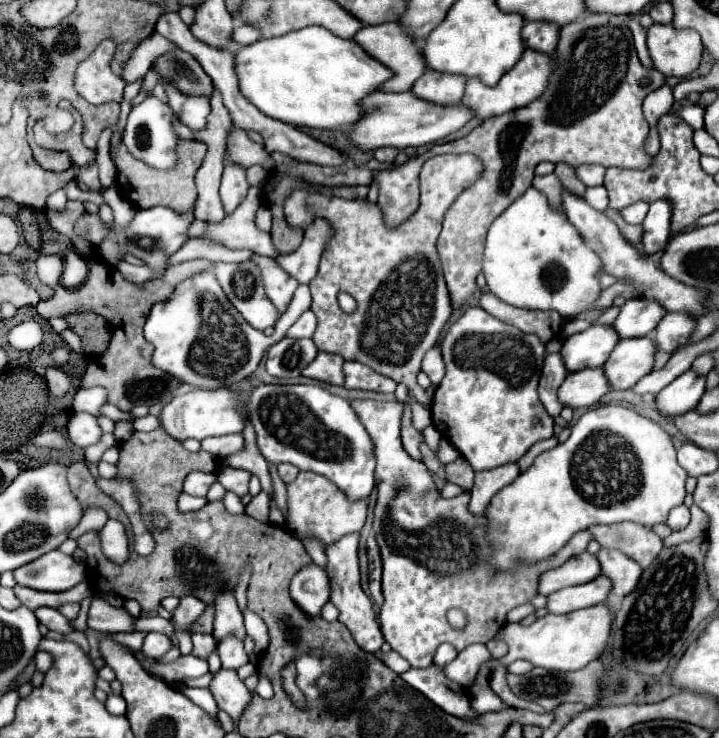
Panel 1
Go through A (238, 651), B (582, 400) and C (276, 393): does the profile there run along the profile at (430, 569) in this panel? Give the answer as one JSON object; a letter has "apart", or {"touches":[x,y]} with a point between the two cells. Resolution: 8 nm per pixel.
{"A":"apart","B":"apart","C":{"touches":[369,438]}}

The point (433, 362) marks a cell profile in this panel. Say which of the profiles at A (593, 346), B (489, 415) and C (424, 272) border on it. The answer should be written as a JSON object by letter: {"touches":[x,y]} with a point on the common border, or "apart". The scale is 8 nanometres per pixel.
{"A":"apart","B":{"touches":[443,362]},"C":{"touches":[425,353]}}

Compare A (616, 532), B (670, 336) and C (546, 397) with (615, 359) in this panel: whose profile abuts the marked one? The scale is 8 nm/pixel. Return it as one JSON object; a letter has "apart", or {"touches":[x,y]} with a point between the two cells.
{"A":"apart","B":{"touches":[653,343]},"C":"apart"}

